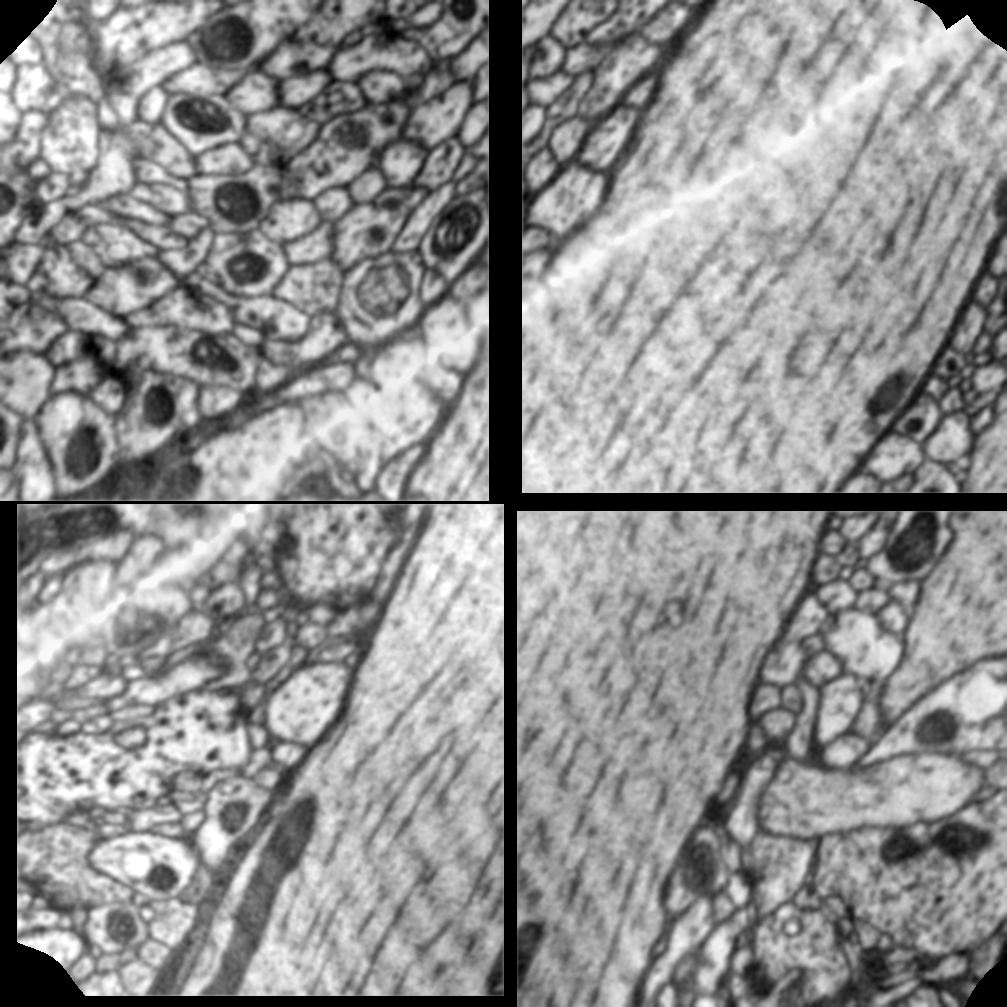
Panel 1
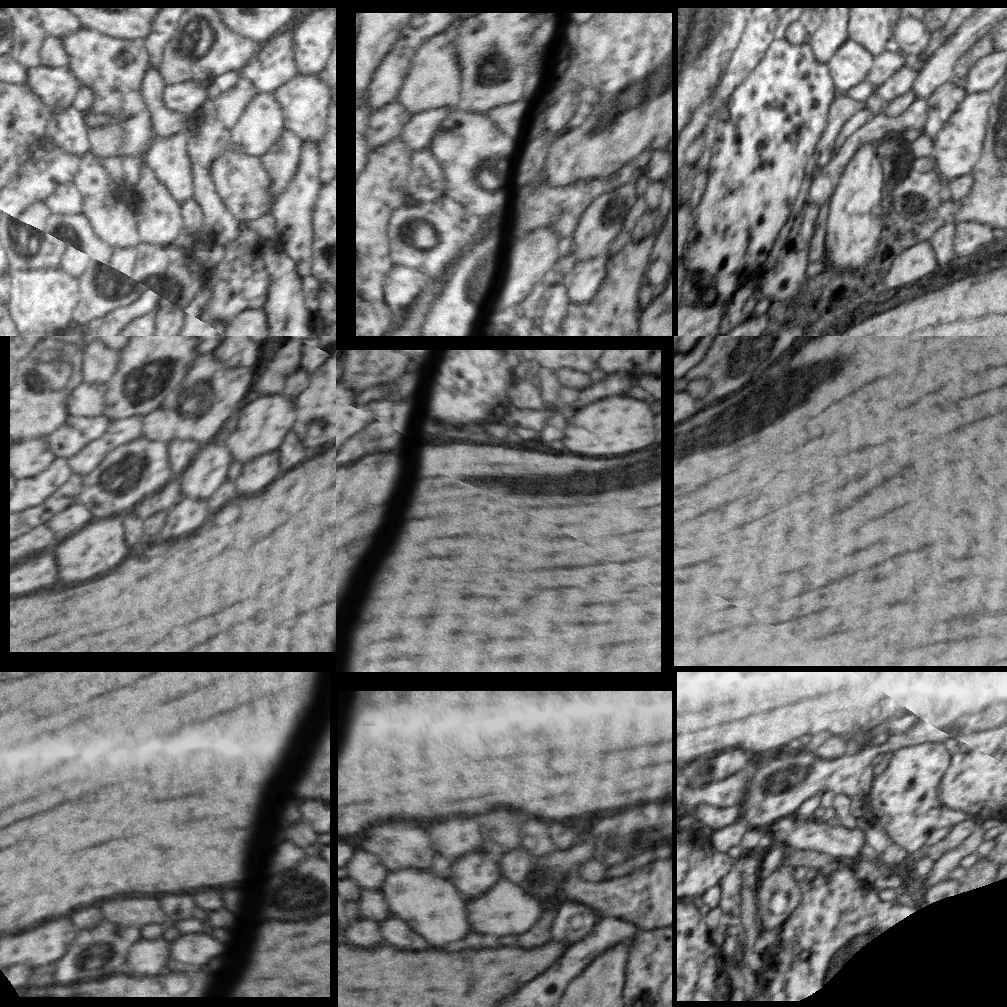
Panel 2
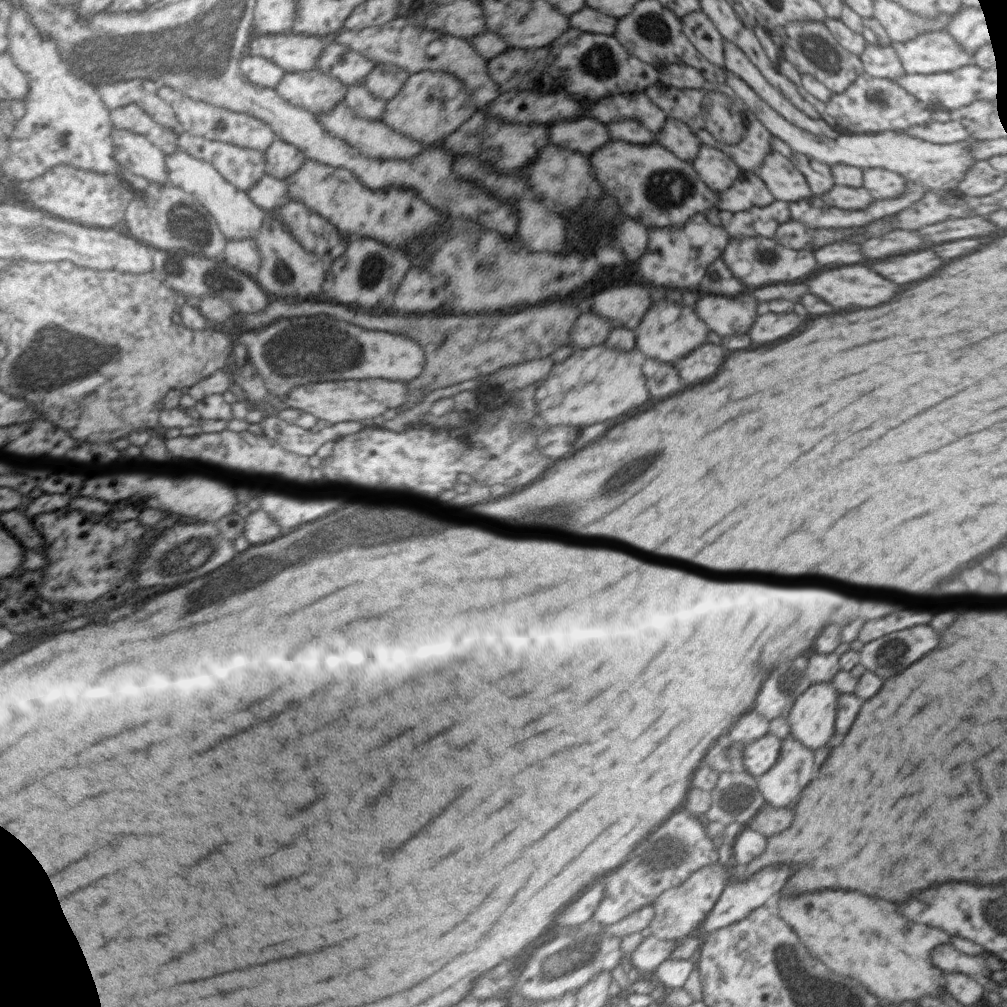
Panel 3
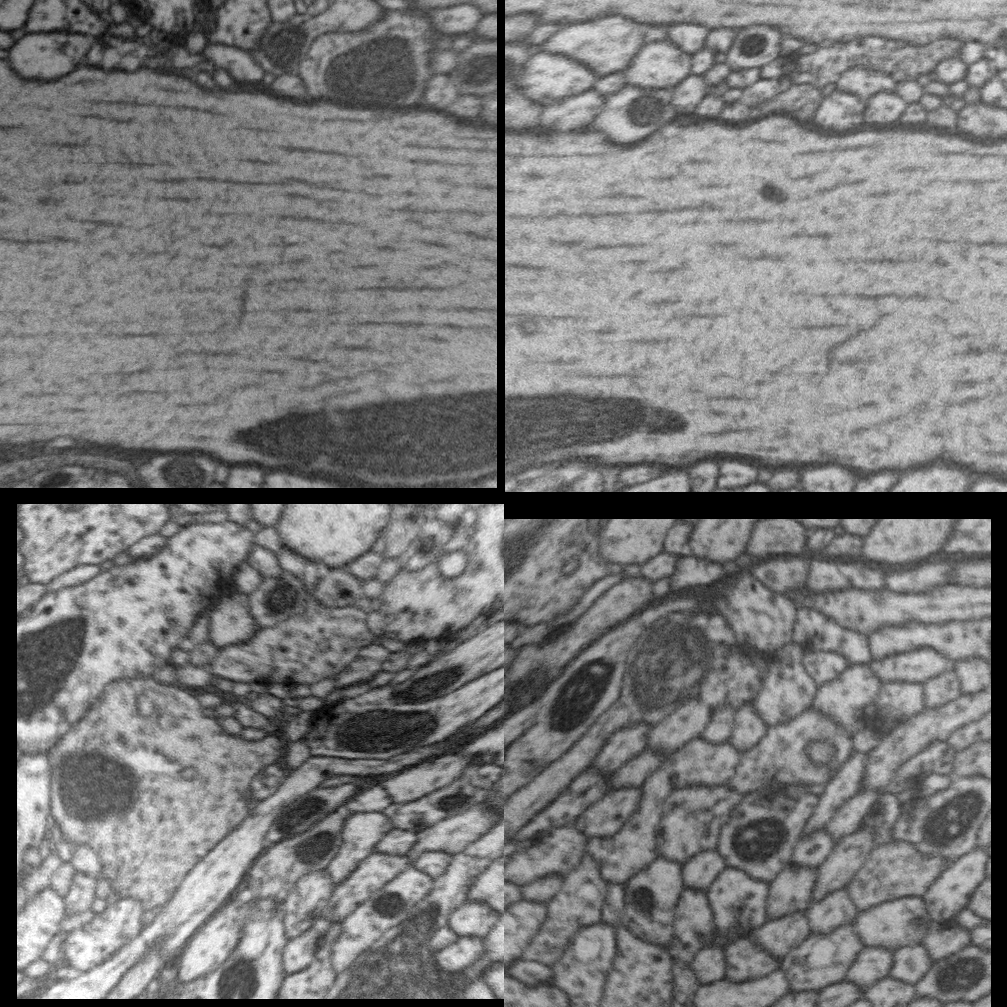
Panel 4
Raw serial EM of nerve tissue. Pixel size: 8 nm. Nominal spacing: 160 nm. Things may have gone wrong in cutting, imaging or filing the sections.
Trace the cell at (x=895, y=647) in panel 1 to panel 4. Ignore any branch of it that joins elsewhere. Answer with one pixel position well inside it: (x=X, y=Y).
(x=657, y=64)

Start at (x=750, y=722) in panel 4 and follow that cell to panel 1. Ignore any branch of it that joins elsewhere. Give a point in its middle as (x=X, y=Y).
(x=368, y=186)

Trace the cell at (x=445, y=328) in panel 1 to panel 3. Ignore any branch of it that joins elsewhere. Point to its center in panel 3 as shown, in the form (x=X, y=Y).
(x=732, y=316)

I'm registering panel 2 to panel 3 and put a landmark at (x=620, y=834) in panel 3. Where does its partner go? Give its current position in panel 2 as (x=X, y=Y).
(x=635, y=781)

